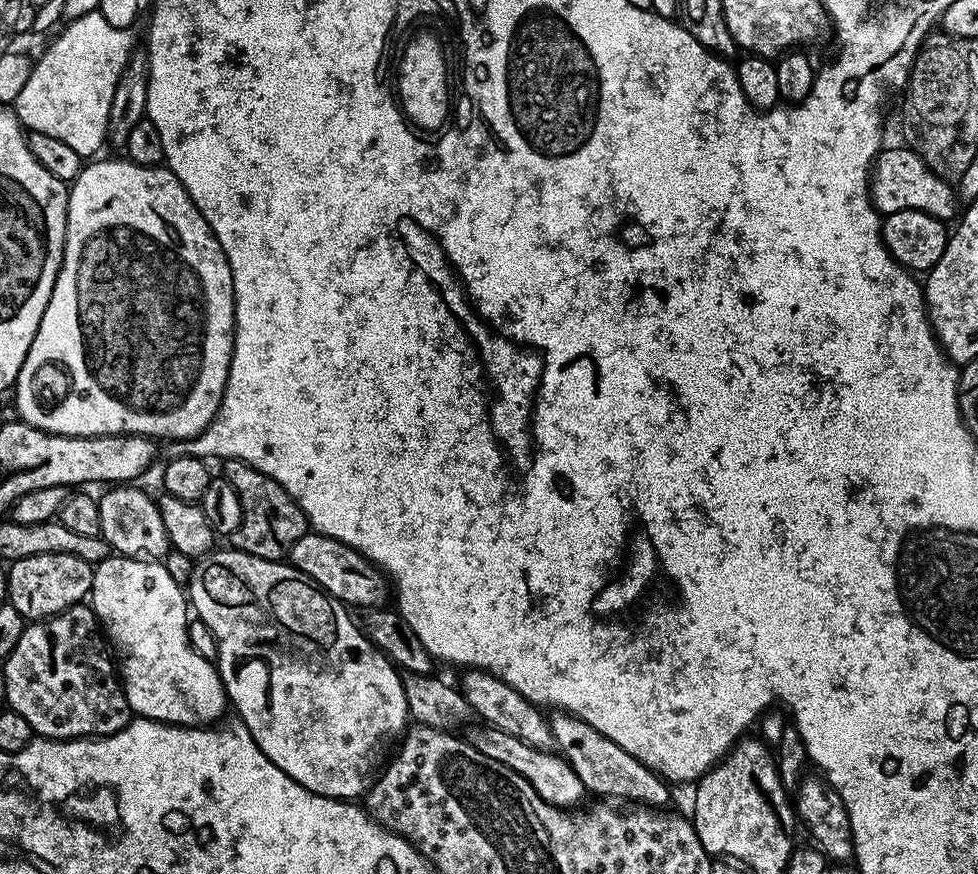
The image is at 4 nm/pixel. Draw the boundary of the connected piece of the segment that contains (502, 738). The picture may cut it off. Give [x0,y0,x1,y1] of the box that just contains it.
[466,727,585,810]

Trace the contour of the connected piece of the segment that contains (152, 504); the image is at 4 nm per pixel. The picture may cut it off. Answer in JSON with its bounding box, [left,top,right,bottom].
[99,486,170,561]

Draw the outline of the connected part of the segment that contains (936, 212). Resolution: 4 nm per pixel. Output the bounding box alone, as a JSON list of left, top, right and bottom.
[870,146,958,222]

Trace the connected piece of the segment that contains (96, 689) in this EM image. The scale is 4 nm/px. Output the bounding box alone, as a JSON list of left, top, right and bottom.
[2,603,130,740]

